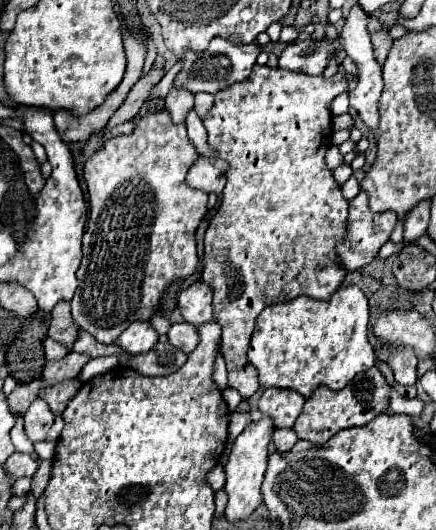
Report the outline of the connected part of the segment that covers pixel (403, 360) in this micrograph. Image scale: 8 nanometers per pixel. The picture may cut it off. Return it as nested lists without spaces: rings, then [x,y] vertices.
[[[385,347],[375,351],[377,359],[385,361],[391,365],[395,373],[395,381],[399,385],[413,385],[417,381],[417,357],[411,349],[401,349],[401,351],[389,351]]]

